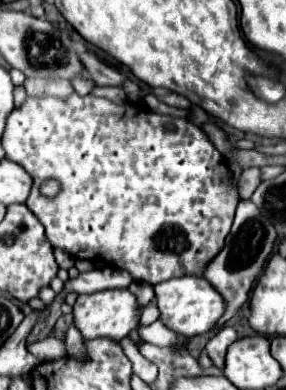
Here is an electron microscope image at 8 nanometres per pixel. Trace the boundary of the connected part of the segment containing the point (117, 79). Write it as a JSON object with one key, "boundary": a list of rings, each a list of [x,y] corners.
{"boundary":[[[84,52],[80,56],[80,60],[82,60],[84,68],[90,72],[90,78],[100,86],[122,86],[126,80],[118,70],[114,70],[112,66],[98,60],[98,56],[92,52]]]}

